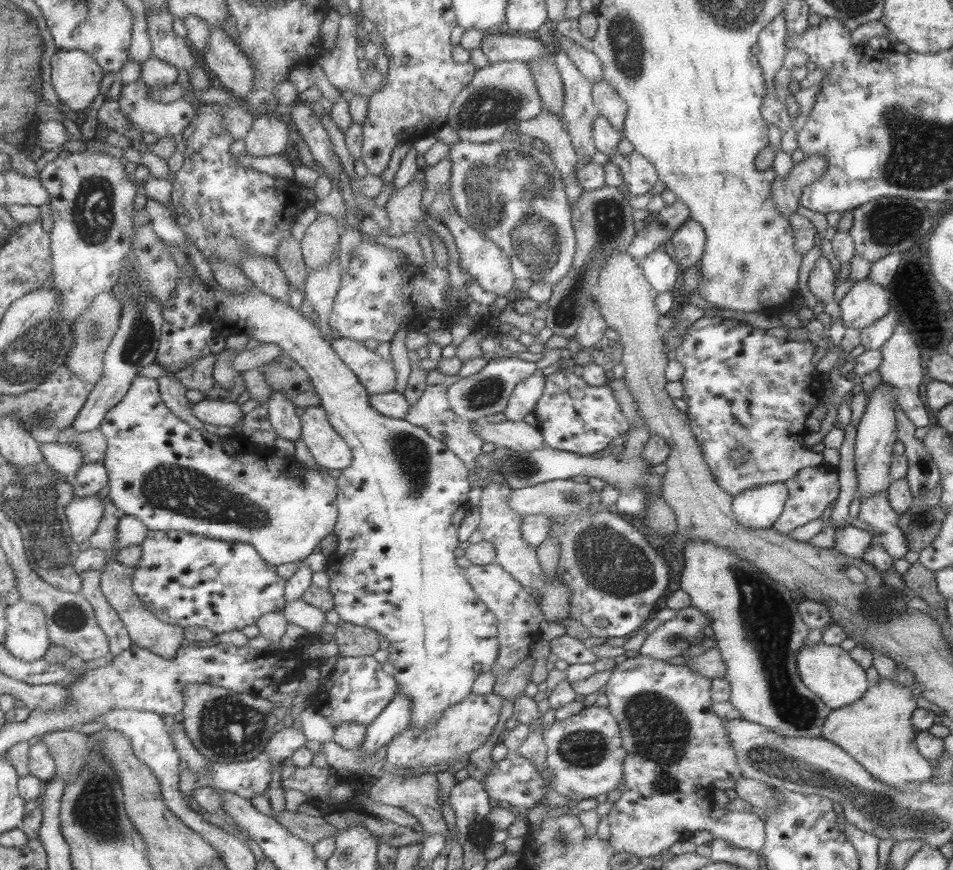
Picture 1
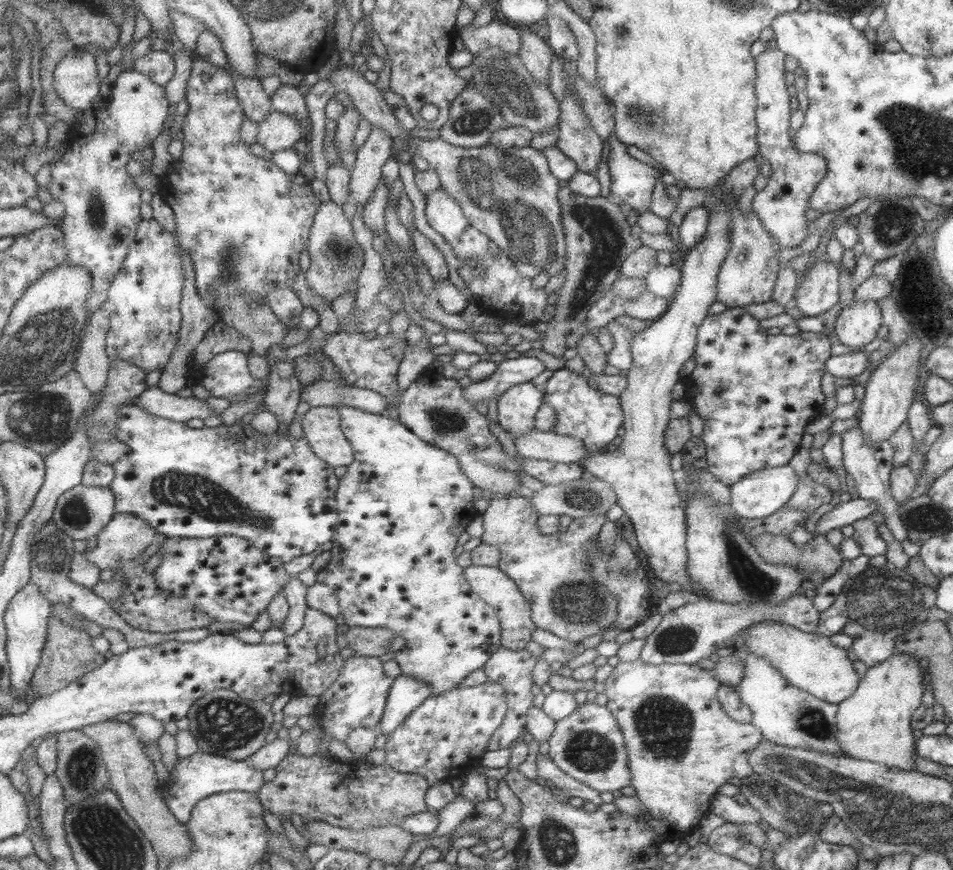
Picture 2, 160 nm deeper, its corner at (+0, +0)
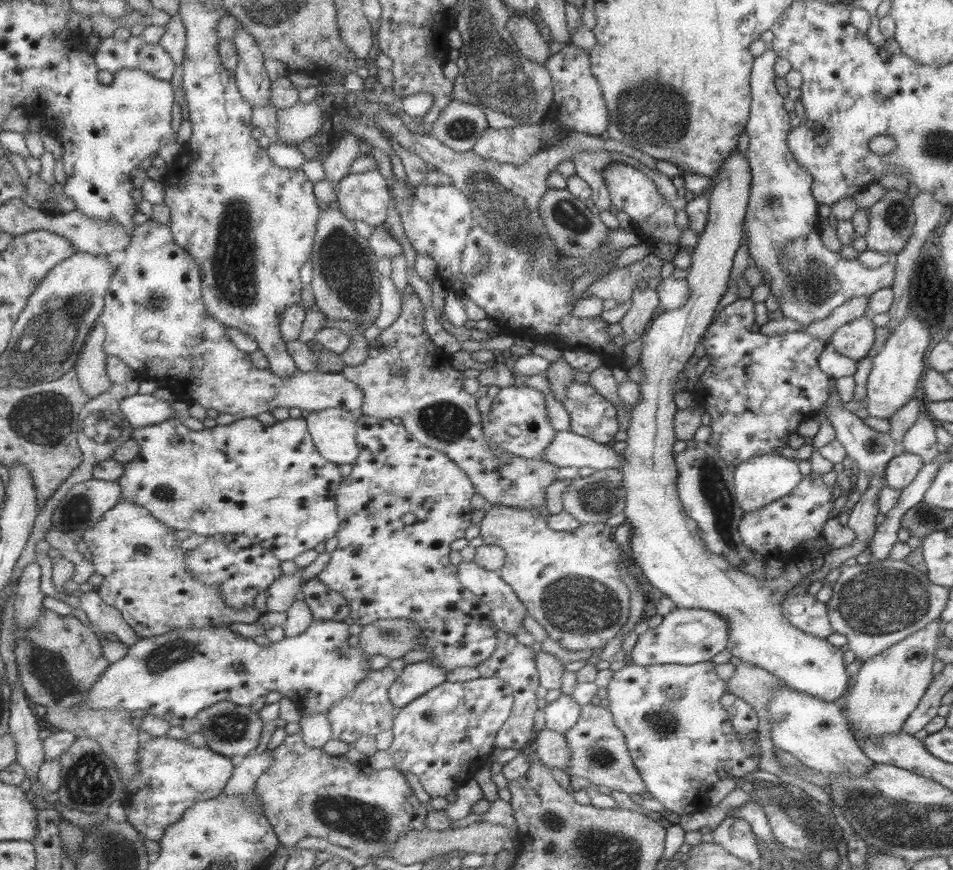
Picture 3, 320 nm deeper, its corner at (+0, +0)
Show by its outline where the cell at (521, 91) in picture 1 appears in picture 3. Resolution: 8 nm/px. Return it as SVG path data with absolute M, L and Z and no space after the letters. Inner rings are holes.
M455 99L430 126L429 134L463 152L473 150L489 127L489 118L483 107Z

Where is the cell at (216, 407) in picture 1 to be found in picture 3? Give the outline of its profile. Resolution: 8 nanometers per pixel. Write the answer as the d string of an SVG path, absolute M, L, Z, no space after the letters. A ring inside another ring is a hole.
M137 394L121 402L123 414L132 428L143 429L147 426L177 417L171 401L159 400L153 394Z

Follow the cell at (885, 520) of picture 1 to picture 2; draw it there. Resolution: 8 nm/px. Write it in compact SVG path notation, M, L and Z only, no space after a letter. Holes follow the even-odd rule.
M858 426L847 428L840 433L842 442L842 465L844 470L854 480L854 488L859 498L872 500L877 505L876 512L884 516L885 526L889 529L892 537L901 542L907 539L907 533L903 521L900 519L899 505L890 493L890 470L894 467L892 463L893 447L888 440L868 443L862 435Z

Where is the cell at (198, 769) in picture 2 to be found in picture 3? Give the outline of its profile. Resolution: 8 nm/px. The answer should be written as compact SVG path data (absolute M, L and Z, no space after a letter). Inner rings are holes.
M167 735L142 739L140 750L141 768L126 786L122 803L128 822L147 839L158 843L164 838L167 828L179 822L197 801L213 799L224 793L236 768L234 758L214 752L209 746L195 748L189 742Z

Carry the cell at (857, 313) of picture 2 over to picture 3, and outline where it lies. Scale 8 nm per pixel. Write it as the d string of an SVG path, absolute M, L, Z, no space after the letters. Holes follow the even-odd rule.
M867 312L860 318L847 321L832 333L830 347L843 357L861 360L866 357L874 341L872 315Z

